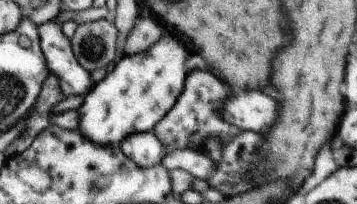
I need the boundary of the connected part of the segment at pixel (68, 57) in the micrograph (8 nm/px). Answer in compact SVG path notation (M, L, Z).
M55 16L39 28L47 66L51 73L59 76L66 97L87 95L94 88L95 82L90 72L77 60L71 39L63 32L63 25L63 22L57 22Z

